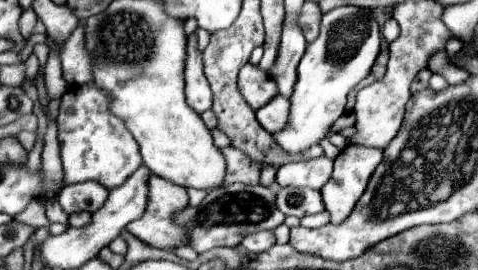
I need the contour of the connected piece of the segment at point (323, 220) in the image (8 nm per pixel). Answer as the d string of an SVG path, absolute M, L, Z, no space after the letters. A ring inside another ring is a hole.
M321 212L317 216L305 216L305 218L301 218L301 226L303 228L321 228L325 224L329 224L329 214L327 212Z

